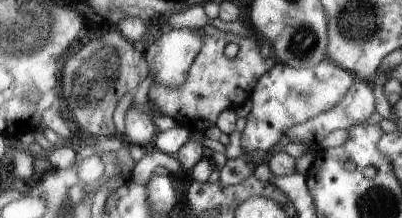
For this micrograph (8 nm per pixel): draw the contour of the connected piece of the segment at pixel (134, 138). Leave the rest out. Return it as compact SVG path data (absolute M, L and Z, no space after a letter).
M129 107L125 117L125 133L122 136L129 144L150 149L158 133L152 117L143 113L139 107Z

